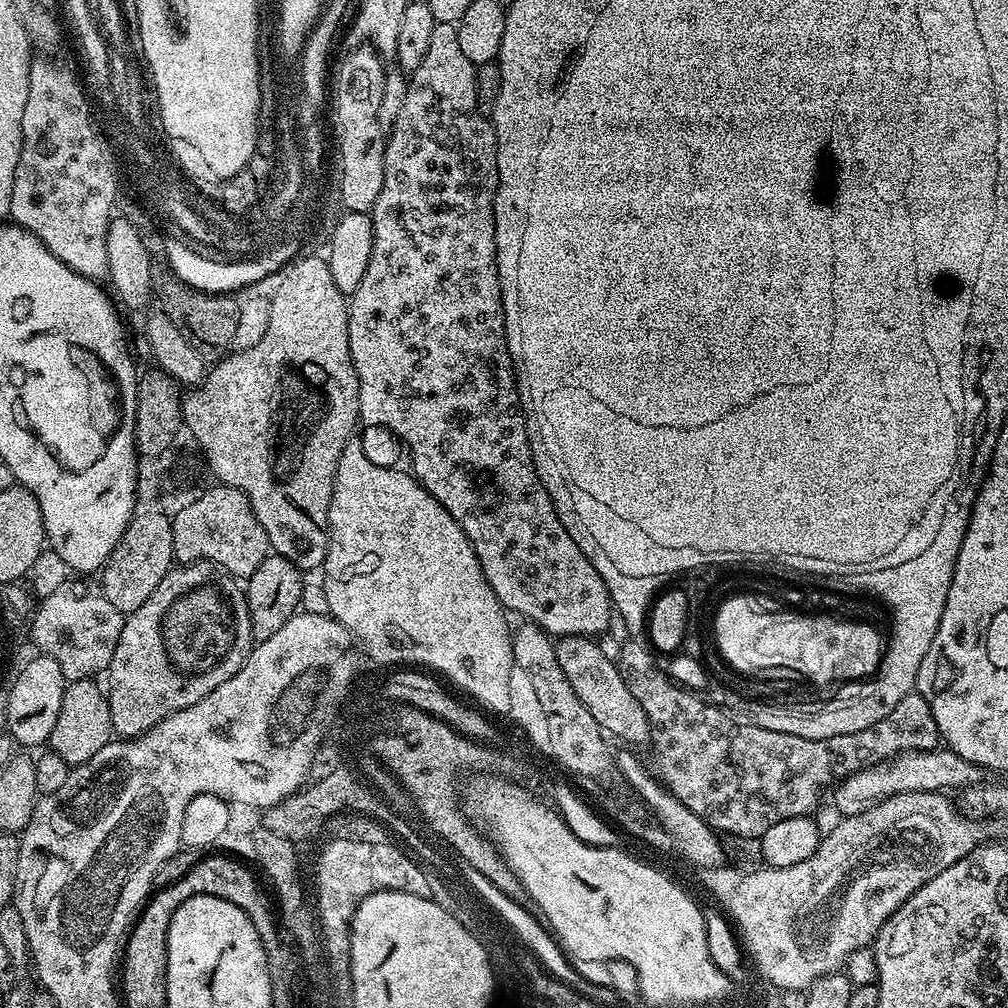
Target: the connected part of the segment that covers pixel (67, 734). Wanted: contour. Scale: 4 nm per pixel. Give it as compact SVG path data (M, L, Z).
M95 679L74 680L65 687L62 694L62 710L58 710L58 722L50 730L47 747L57 752L69 766L85 764L114 738L110 706L103 687L96 685Z

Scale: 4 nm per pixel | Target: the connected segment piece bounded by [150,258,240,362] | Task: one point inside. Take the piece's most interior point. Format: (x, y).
(207, 319)

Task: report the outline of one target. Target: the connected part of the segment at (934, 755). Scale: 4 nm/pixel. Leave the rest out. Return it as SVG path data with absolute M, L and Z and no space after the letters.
M939 747L930 751L904 751L896 753L889 760L884 760L873 767L863 768L846 779L839 781L831 793L835 808L839 815L853 816L872 809L888 797L898 793L914 792L951 792L963 790L971 785L981 783L984 770L947 747Z

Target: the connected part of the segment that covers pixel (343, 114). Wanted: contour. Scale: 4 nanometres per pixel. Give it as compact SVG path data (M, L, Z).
M356 46L356 49L345 58L340 64L340 69L335 69L334 80L336 76L336 85L334 83L330 88L330 112L334 117L336 115L336 122L334 118L334 136L339 145L339 166L342 174L341 178L341 201L345 209L350 212L367 212L371 213L374 202L378 198L378 194L382 190L382 178L384 177L384 145L386 143L386 133L378 126L378 106L382 106L382 94L384 93L384 82L386 79L385 61L382 59L379 52L371 46Z

